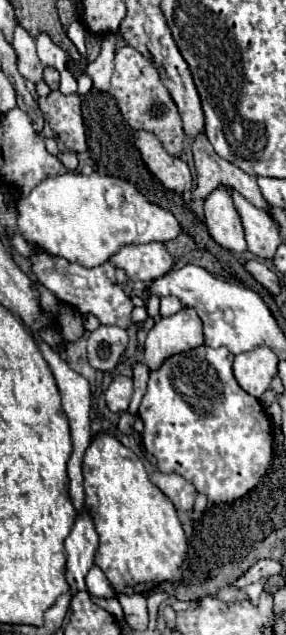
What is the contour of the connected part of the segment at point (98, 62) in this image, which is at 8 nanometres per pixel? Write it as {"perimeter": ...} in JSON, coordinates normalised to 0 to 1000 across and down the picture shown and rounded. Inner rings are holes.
{"perimeter":[[[374,55],[353,74],[353,83],[332,96],[318,96],[297,109],[297,115],[318,121],[325,128],[325,140],[353,143],[353,140],[381,140],[381,128],[395,118],[395,90],[402,90],[402,74],[409,71],[409,58],[402,55]]]}

